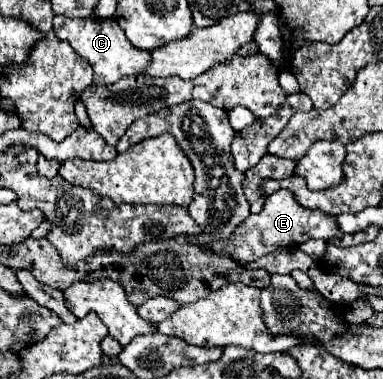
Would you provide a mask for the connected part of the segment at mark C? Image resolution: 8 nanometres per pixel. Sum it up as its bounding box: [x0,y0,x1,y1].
[54,16,152,86]

